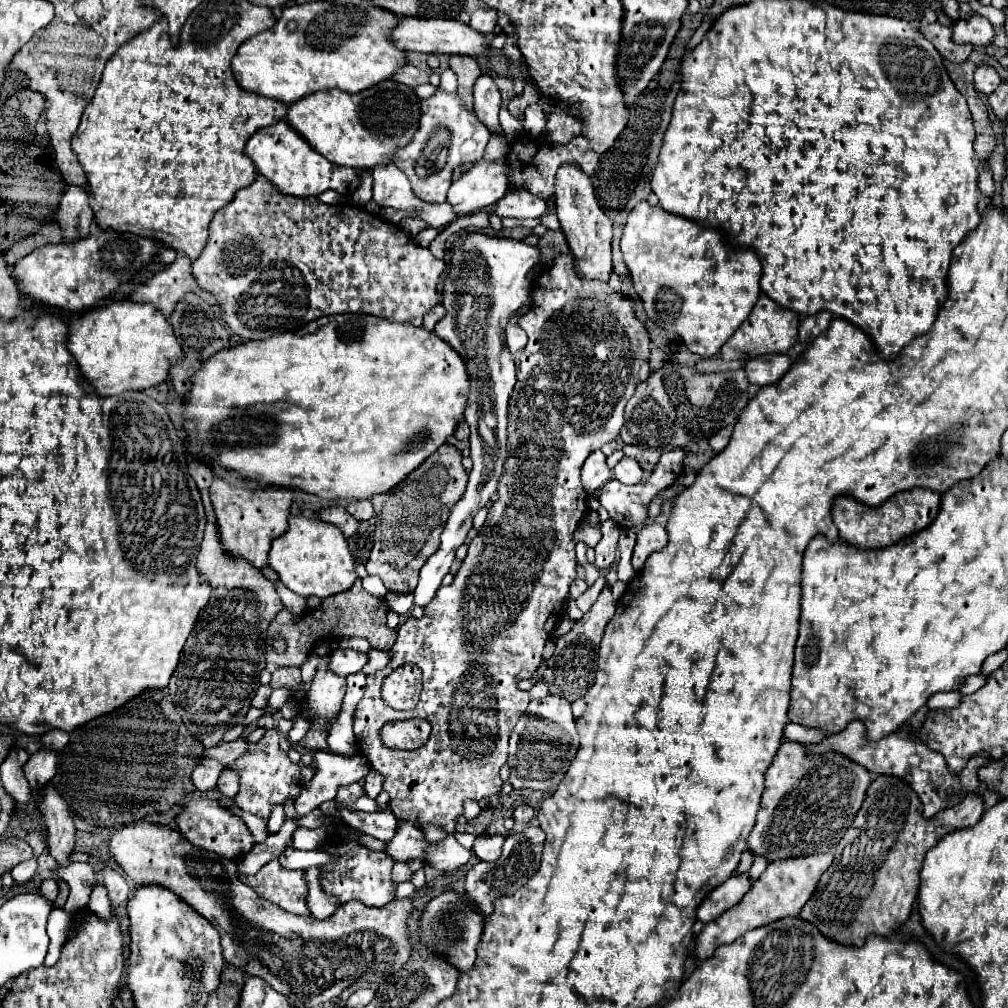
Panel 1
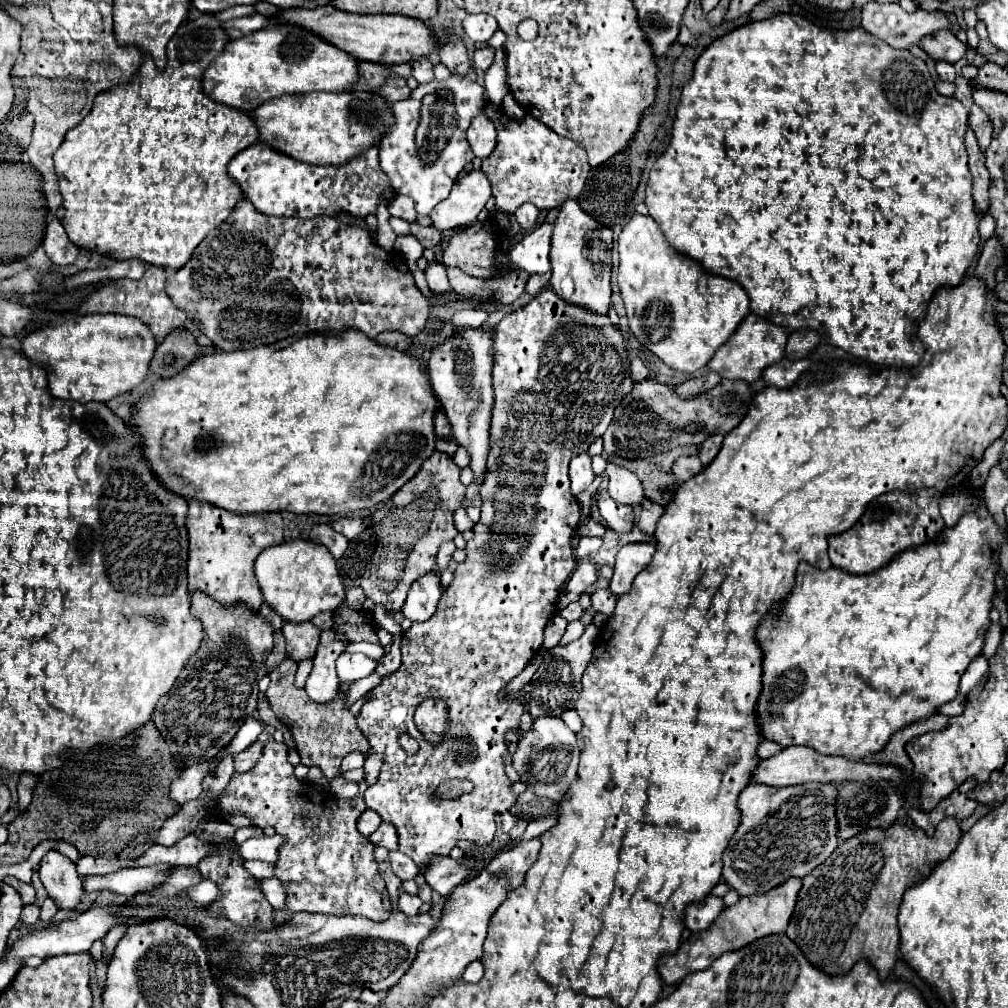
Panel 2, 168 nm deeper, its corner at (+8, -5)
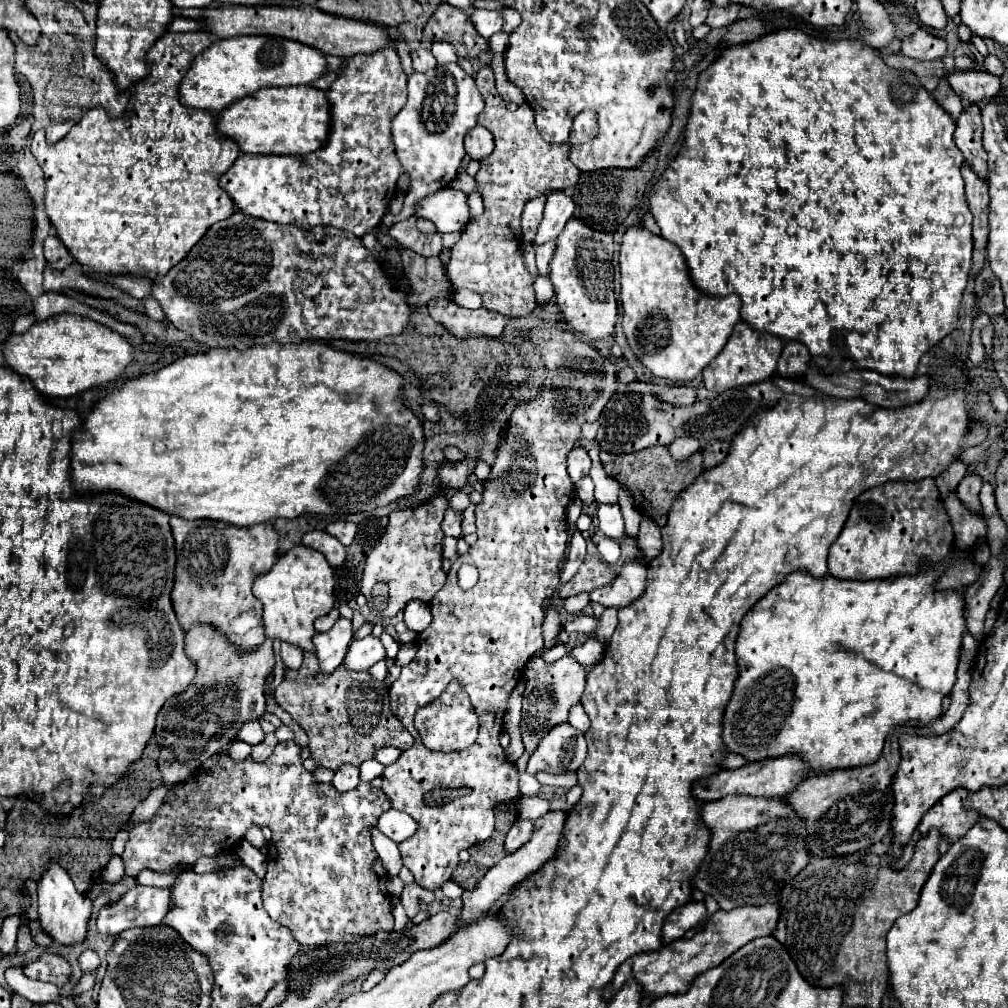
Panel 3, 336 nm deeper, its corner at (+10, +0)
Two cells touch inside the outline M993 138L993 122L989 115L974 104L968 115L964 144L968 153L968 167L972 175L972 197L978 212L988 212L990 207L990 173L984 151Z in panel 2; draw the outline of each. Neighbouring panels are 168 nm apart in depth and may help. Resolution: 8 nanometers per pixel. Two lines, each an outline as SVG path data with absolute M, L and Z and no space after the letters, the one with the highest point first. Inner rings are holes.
M974 104L968 115L968 126L973 128L979 147L984 152L993 138L993 122L991 122L991 118L981 107Z
M966 126L964 144L968 153L968 167L972 175L972 197L978 212L988 212L990 207L990 173L986 166L986 156L979 147L973 128Z

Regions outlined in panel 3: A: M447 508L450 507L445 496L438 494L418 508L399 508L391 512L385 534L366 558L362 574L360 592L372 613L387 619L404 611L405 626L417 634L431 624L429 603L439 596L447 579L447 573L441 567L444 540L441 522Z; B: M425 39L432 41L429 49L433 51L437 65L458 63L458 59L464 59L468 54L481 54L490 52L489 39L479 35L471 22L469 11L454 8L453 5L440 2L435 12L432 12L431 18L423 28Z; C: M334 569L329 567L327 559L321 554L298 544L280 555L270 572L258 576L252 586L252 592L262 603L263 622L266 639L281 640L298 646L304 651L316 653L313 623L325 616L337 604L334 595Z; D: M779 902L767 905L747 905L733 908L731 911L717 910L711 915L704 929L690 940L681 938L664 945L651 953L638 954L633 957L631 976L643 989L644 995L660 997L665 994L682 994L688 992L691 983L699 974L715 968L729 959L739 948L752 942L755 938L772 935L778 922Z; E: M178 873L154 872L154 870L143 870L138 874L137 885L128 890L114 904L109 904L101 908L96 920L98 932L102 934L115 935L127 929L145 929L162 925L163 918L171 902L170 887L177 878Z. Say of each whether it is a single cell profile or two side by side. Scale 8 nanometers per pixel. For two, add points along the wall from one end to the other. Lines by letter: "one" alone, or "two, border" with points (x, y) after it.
A: two, border (428, 603), (422, 600), (412, 600), (404, 610)
B: two, border (431, 40), (447, 40), (455, 49), (455, 55), (458, 58)
C: one
D: one
E: two, border (137, 885), (144, 884), (169, 888)

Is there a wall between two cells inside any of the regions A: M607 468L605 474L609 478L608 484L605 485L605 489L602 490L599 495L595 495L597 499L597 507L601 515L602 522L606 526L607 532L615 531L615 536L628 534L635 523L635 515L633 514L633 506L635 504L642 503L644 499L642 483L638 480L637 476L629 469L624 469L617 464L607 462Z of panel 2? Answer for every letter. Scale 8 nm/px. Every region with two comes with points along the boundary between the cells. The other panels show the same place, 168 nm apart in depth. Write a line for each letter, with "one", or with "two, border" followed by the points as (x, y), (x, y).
A: two, border (605, 488), (613, 498), (632, 506)

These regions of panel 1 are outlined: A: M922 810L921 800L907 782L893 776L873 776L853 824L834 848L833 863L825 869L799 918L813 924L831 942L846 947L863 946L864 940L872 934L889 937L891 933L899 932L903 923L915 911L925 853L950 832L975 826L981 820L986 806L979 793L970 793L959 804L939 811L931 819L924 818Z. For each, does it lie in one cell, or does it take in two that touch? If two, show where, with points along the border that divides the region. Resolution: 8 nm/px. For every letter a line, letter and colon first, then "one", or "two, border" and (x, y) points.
A: one

